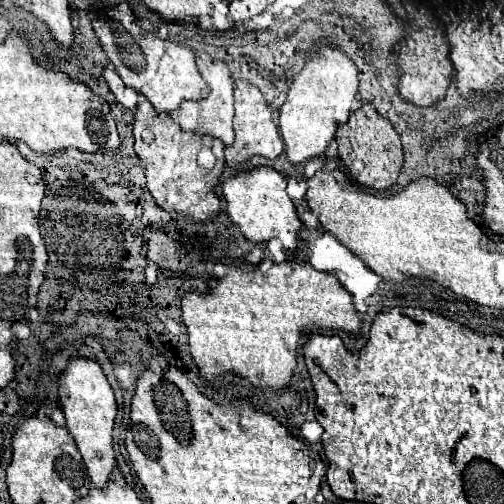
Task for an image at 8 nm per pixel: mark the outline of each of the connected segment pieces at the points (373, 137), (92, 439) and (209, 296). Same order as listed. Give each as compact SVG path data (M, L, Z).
M364 102L356 112L350 114L348 122L338 126L336 142L340 158L360 184L384 190L396 182L402 166L402 142L390 120L378 114L370 102Z
M72 356L66 370L60 374L60 406L66 416L66 428L70 430L88 470L90 480L102 488L110 478L116 458L112 450L112 426L116 418L114 392L98 362L82 356Z
M280 262L264 266L264 272L244 272L236 270L224 278L216 280L214 290L196 292L188 290L182 294L182 320L190 336L190 352L202 376L208 380L224 372L236 372L254 386L260 388L284 388L292 380L292 370L296 368L296 348L300 346L302 332L308 334L312 326L322 328L342 328L350 334L360 334L362 320L354 308L352 296L342 288L340 280L332 272L316 270L310 262Z

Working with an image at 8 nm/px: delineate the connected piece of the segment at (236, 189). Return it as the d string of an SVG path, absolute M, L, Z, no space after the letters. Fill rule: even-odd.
M254 166L250 170L244 170L244 172L238 172L236 176L230 176L222 182L222 196L226 200L226 212L230 216L230 220L242 230L242 234L252 240L252 242L268 242L270 238L278 238L284 248L288 250L294 250L298 246L298 230L302 226L298 214L296 214L296 208L292 204L292 200L288 198L286 194L286 178L276 172L274 168L270 166Z

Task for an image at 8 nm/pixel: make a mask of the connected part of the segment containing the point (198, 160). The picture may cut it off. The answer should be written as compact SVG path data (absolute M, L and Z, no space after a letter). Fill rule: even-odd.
M148 100L140 102L134 112L134 150L140 156L148 190L156 204L166 210L178 210L188 214L192 220L210 220L220 210L220 200L214 194L214 186L224 170L222 140L200 132L186 132L172 120L170 114L158 114Z

